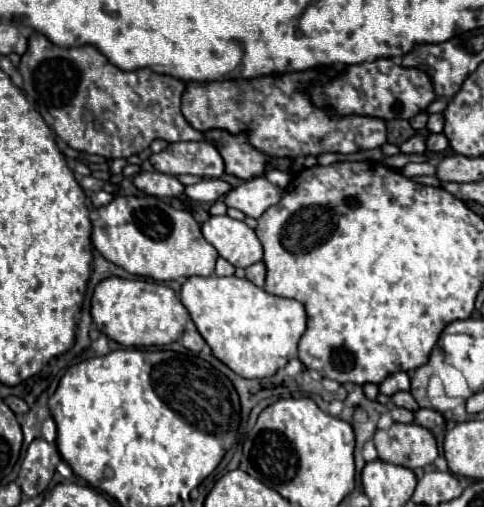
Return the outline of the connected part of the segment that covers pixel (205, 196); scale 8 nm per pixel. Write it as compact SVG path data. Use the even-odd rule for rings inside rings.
M201 179L199 183L187 185L187 187L185 187L185 195L191 197L193 201L215 203L215 201L221 199L229 189L231 189L229 183L225 183L223 179Z

